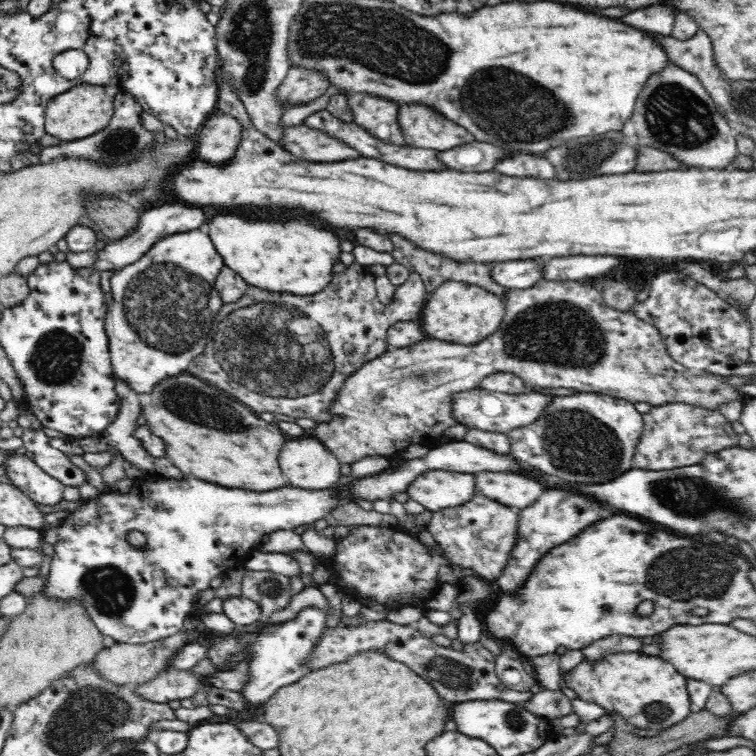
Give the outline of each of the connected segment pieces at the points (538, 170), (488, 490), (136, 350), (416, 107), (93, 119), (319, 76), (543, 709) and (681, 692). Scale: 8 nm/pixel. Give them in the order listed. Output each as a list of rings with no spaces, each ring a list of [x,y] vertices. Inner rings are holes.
[[[529,153],[512,154],[506,160],[496,162],[496,168],[508,176],[536,176],[536,178],[556,178],[556,168],[546,157]]]
[[[480,472],[475,474],[477,491],[516,510],[527,508],[544,492],[544,482],[524,472]]]
[[[200,230],[172,233],[157,240],[136,262],[117,270],[110,279],[113,302],[105,318],[111,365],[115,376],[138,394],[151,393],[167,378],[187,372],[191,360],[204,352],[215,316],[223,305],[215,280],[224,262],[208,234]]]
[[[410,101],[400,106],[399,124],[408,145],[443,151],[472,142],[475,138],[460,124],[449,120],[440,111]]]
[[[80,84],[49,100],[45,112],[46,133],[61,140],[80,140],[104,130],[114,112],[113,98],[106,90],[90,84]]]
[[[292,65],[288,76],[278,86],[278,99],[284,110],[292,106],[302,106],[320,97],[329,86],[331,80],[322,70]]]
[[[542,688],[540,692],[523,703],[528,711],[546,719],[558,718],[574,713],[572,698],[568,698],[562,689],[546,690]]]
[[[622,652],[622,654],[610,654],[604,660],[598,662],[582,662],[566,674],[566,686],[573,689],[577,698],[596,702],[606,708],[606,712],[620,714],[628,724],[639,729],[662,730],[684,720],[691,709],[690,695],[687,689],[687,678],[672,668],[672,664],[664,664],[664,660],[658,660],[654,656],[640,656],[638,652]]]

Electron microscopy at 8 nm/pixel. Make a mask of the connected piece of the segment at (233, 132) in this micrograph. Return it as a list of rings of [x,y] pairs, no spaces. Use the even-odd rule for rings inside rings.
[[[212,114],[198,131],[196,157],[212,166],[228,164],[236,156],[242,132],[242,125],[235,118]]]

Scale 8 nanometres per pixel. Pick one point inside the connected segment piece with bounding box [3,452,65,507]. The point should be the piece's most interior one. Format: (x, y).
(40, 488)

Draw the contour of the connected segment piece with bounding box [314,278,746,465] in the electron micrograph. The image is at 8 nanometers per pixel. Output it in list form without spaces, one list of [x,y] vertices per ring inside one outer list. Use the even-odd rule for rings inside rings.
[[[544,278],[540,280],[540,282],[536,282],[534,286],[525,288],[524,290],[508,289],[503,297],[504,303],[506,303],[503,323],[500,324],[496,332],[493,332],[476,344],[460,344],[449,340],[428,337],[426,340],[422,340],[422,342],[412,344],[411,347],[399,349],[389,348],[386,352],[374,358],[374,360],[369,360],[367,363],[364,363],[352,376],[346,379],[335,403],[332,404],[332,408],[330,408],[332,412],[336,414],[336,419],[327,423],[319,423],[318,426],[314,428],[315,438],[319,441],[323,441],[341,463],[350,465],[359,464],[360,460],[366,455],[380,455],[391,459],[398,456],[405,448],[415,444],[424,444],[427,446],[429,443],[435,443],[435,445],[438,445],[444,442],[444,436],[448,436],[448,428],[452,428],[453,425],[457,424],[456,415],[452,414],[452,404],[455,399],[455,394],[478,387],[485,376],[495,372],[516,373],[516,375],[524,379],[526,385],[530,384],[530,386],[534,386],[534,388],[578,388],[578,390],[605,394],[606,396],[627,400],[634,404],[636,404],[636,402],[646,402],[646,404],[650,404],[652,407],[664,404],[684,403],[691,404],[695,407],[717,409],[720,404],[726,404],[726,402],[746,400],[746,397],[740,394],[740,392],[736,390],[736,387],[732,386],[732,384],[728,384],[727,374],[724,373],[720,375],[718,373],[711,373],[708,370],[691,369],[680,364],[680,362],[676,361],[676,359],[670,355],[670,351],[668,351],[668,347],[666,346],[666,339],[664,339],[664,335],[660,330],[656,328],[656,325],[636,318],[630,311],[624,312],[606,305],[602,293],[594,286],[590,287],[580,284],[577,280],[555,281]]]

